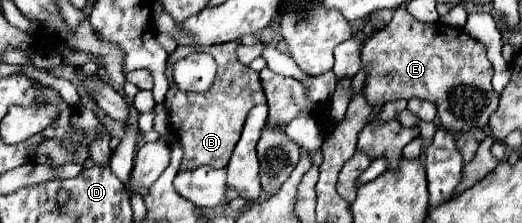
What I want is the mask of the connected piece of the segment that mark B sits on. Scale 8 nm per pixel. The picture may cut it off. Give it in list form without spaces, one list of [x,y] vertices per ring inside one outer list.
[[[230,41],[206,49],[194,49],[194,47],[178,47],[170,57],[168,57],[168,67],[166,67],[166,77],[168,81],[172,79],[172,65],[180,57],[192,53],[192,51],[206,51],[210,53],[216,63],[218,63],[218,75],[214,81],[214,87],[206,93],[184,93],[176,85],[170,85],[166,93],[166,105],[170,107],[170,119],[172,119],[172,131],[180,139],[184,147],[184,159],[182,159],[182,171],[200,167],[200,165],[212,165],[212,167],[226,167],[238,139],[242,125],[246,121],[248,111],[254,105],[266,103],[258,73],[252,71],[250,67],[242,65],[236,55],[236,47],[240,41]]]

